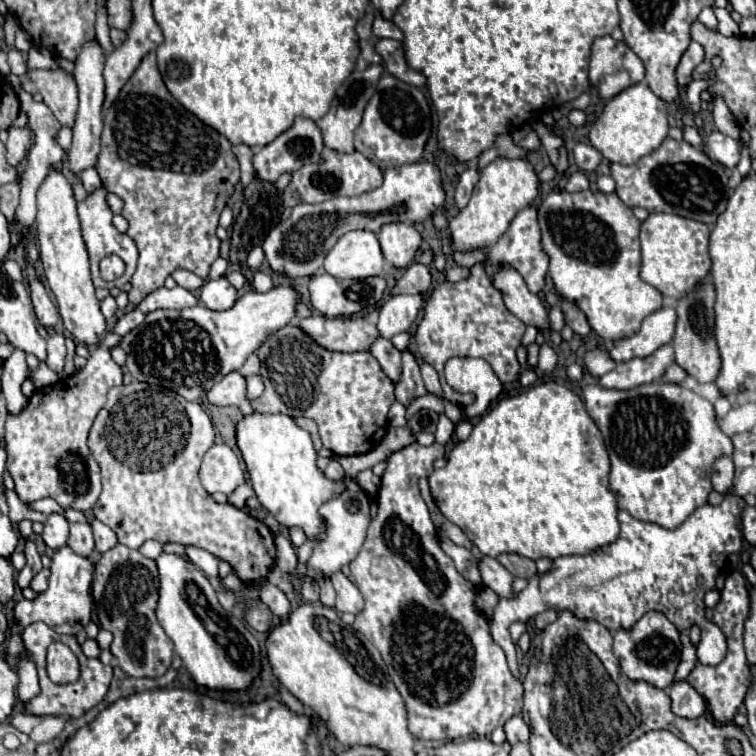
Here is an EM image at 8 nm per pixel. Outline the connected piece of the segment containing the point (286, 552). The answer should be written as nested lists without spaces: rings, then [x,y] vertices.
[[[276,535],[276,547],[278,547],[278,557],[276,557],[276,565],[280,567],[280,571],[284,575],[290,575],[294,573],[296,565],[298,565],[298,559],[296,559],[296,551],[290,543],[290,539],[286,535]]]

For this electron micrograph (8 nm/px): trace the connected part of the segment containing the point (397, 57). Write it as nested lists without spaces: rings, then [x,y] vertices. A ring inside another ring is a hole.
[[[380,39],[376,45],[376,51],[382,55],[386,69],[402,79],[404,83],[416,85],[416,87],[424,87],[426,85],[426,77],[420,71],[414,71],[412,67],[408,67],[406,57],[404,57],[404,47],[400,41],[394,39]]]

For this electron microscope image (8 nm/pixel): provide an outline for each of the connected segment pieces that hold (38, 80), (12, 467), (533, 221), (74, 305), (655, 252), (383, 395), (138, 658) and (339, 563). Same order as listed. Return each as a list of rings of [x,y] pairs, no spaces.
[[[38,69],[36,73],[26,73],[20,79],[20,85],[30,95],[40,93],[44,97],[44,103],[60,121],[60,125],[64,127],[74,125],[74,115],[78,111],[78,89],[68,73],[64,73],[62,69],[56,71]]]
[[[96,349],[92,353],[92,357],[88,359],[86,367],[80,369],[76,375],[62,379],[54,385],[36,389],[34,395],[28,401],[28,407],[16,417],[16,415],[8,415],[6,419],[6,453],[8,453],[8,461],[6,461],[6,469],[14,479],[16,485],[16,493],[20,495],[22,501],[32,503],[44,497],[52,497],[56,499],[62,507],[72,507],[78,511],[90,511],[94,507],[94,503],[100,497],[102,485],[100,485],[100,467],[96,463],[96,459],[90,455],[88,449],[88,433],[90,427],[94,423],[94,417],[98,415],[98,411],[104,407],[106,403],[106,393],[110,387],[114,385],[122,385],[122,367],[114,363],[110,351],[106,349]]]
[[[526,207],[522,209],[514,221],[510,223],[508,231],[498,239],[498,243],[490,249],[488,263],[492,265],[510,265],[514,267],[526,281],[528,289],[532,293],[538,293],[544,289],[546,283],[546,271],[548,271],[548,255],[542,249],[542,235],[540,235],[540,225],[538,225],[538,211],[536,207]]]
[[[54,169],[38,189],[36,241],[40,249],[40,261],[44,265],[44,275],[58,301],[64,327],[76,341],[84,345],[96,345],[100,337],[104,337],[106,319],[100,311],[100,301],[94,295],[94,285],[90,279],[90,263],[84,239],[80,235],[74,191],[68,179],[58,169]]]
[[[670,213],[650,215],[640,229],[640,245],[642,245],[640,277],[652,287],[656,287],[664,297],[682,299],[682,295],[694,291],[694,287],[698,287],[710,273],[708,237],[710,229],[700,221]]]
[[[296,325],[276,331],[258,351],[264,393],[252,401],[256,413],[310,417],[318,423],[326,449],[334,455],[368,453],[380,445],[388,429],[388,409],[396,401],[394,383],[368,353],[334,353],[316,345]]]
[[[116,545],[102,553],[94,565],[92,597],[102,629],[114,635],[110,645],[120,669],[130,677],[160,677],[168,671],[174,655],[174,645],[156,619],[158,603],[158,567],[156,561],[144,557],[140,551]]]
[[[344,491],[338,499],[332,499],[320,507],[320,515],[324,519],[326,527],[326,539],[314,545],[314,553],[308,561],[308,567],[314,571],[324,573],[330,577],[332,573],[340,571],[344,565],[348,565],[358,551],[362,549],[362,543],[366,539],[366,529],[370,525],[370,505],[368,505],[368,495],[358,493],[358,491]]]

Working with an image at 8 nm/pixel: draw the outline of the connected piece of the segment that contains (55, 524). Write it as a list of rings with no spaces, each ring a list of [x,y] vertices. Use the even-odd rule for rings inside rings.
[[[52,513],[48,517],[48,523],[44,525],[42,539],[44,539],[46,547],[50,547],[50,549],[64,547],[66,539],[68,539],[68,521],[66,521],[66,517],[62,517],[58,513]]]

